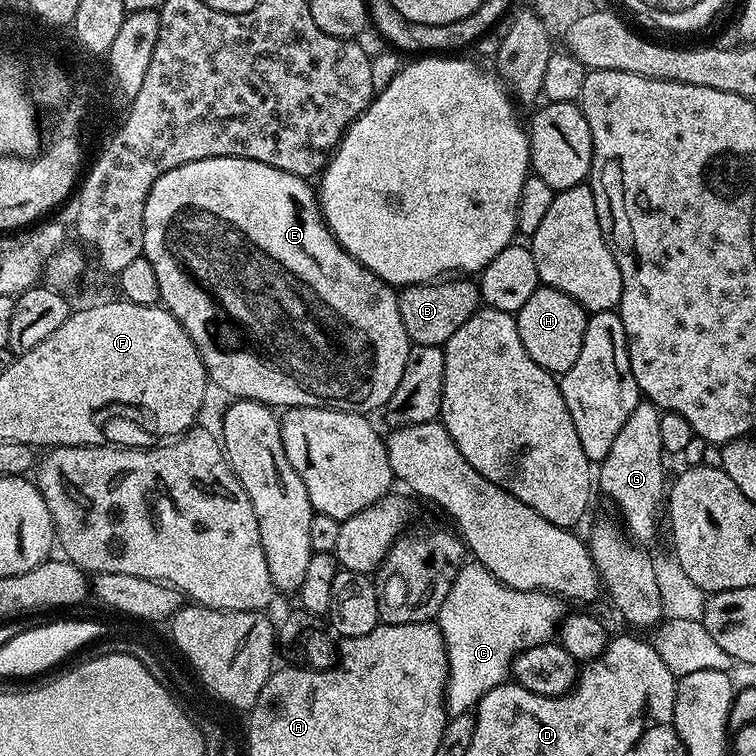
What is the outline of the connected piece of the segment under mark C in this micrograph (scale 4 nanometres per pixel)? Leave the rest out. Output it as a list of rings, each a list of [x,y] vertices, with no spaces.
[[[475,562],[464,563],[450,586],[446,602],[442,602],[438,617],[440,632],[448,648],[448,688],[444,692],[444,703],[448,706],[449,717],[472,712],[487,692],[505,683],[509,679],[512,659],[517,652],[530,646],[549,643],[557,635],[560,622],[566,615],[566,608],[563,606],[565,607],[561,597],[553,596],[551,592],[514,590],[498,582],[498,578],[494,578],[494,574],[490,574],[490,570],[482,565]]]

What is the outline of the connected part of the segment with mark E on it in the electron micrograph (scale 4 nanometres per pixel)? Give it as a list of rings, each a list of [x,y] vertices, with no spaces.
[[[223,156],[222,158],[206,158],[205,160],[195,160],[186,162],[158,178],[146,198],[146,210],[144,211],[144,254],[150,266],[154,266],[154,275],[158,277],[158,290],[160,291],[160,304],[168,309],[170,314],[184,329],[186,334],[194,342],[198,354],[208,371],[209,381],[216,384],[228,395],[228,398],[238,400],[257,400],[263,404],[271,406],[276,410],[287,410],[290,408],[336,408],[340,412],[359,412],[361,414],[372,414],[375,408],[383,409],[387,405],[388,399],[398,390],[398,381],[402,379],[402,370],[406,370],[406,354],[410,347],[410,341],[406,334],[406,326],[402,326],[402,314],[400,313],[400,298],[397,289],[391,284],[387,284],[378,274],[371,272],[366,266],[362,266],[356,261],[345,248],[334,238],[334,234],[329,230],[328,224],[324,221],[324,216],[320,212],[320,201],[315,187],[312,188],[307,179],[294,174],[286,174],[286,170],[278,170],[274,166],[266,166],[266,162],[254,162],[250,158],[234,158],[233,156]]]

